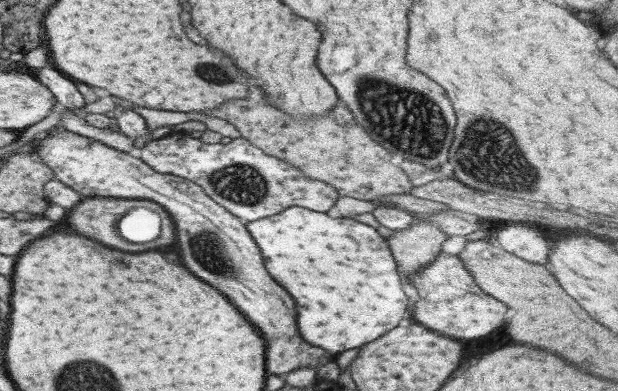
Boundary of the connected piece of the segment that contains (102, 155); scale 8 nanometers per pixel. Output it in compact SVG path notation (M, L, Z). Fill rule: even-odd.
M62 127L48 133L48 137L36 145L35 151L42 163L55 173L55 179L82 197L140 197L161 205L174 222L178 247L188 271L208 285L218 287L218 291L226 295L254 327L258 327L266 341L268 373L284 375L298 368L323 364L320 359L326 357L326 351L308 345L298 335L294 301L266 273L260 251L246 231L243 220L208 197L199 185L176 175L158 173L140 158Z

